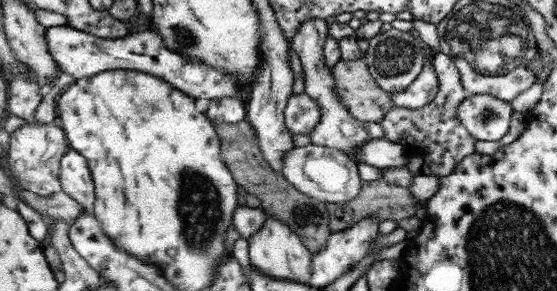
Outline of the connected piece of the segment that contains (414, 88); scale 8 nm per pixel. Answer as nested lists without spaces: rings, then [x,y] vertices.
[[[427,60],[421,76],[418,76],[406,91],[392,94],[392,102],[398,108],[420,109],[434,101],[436,91],[438,91],[438,80],[434,74],[434,66]]]

